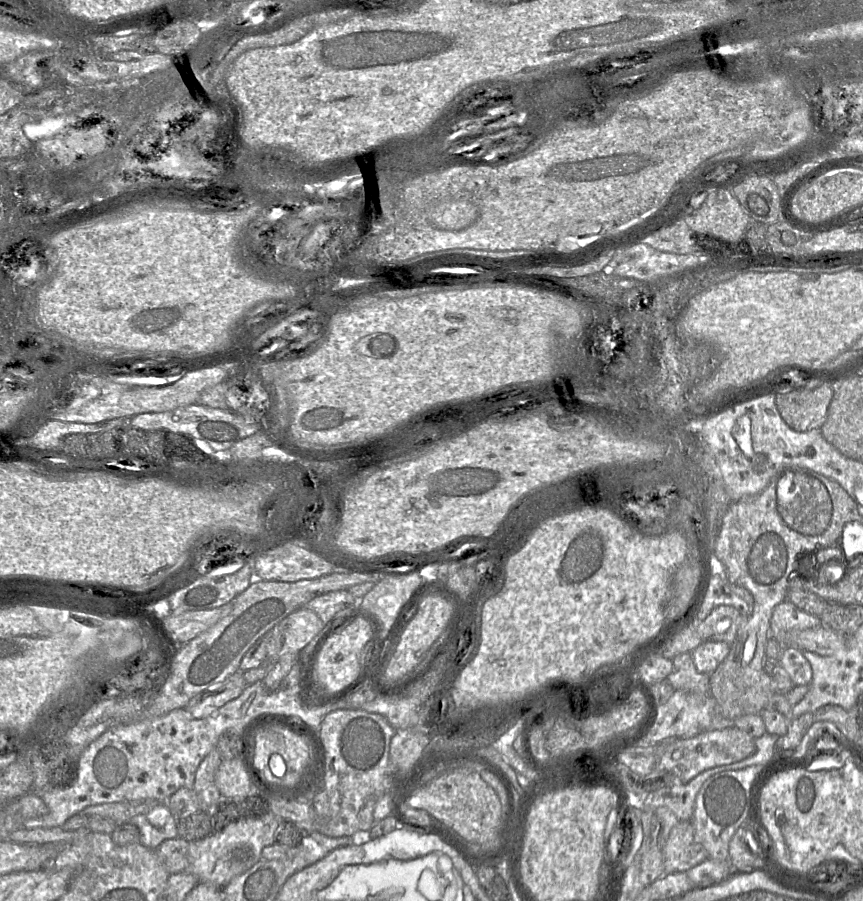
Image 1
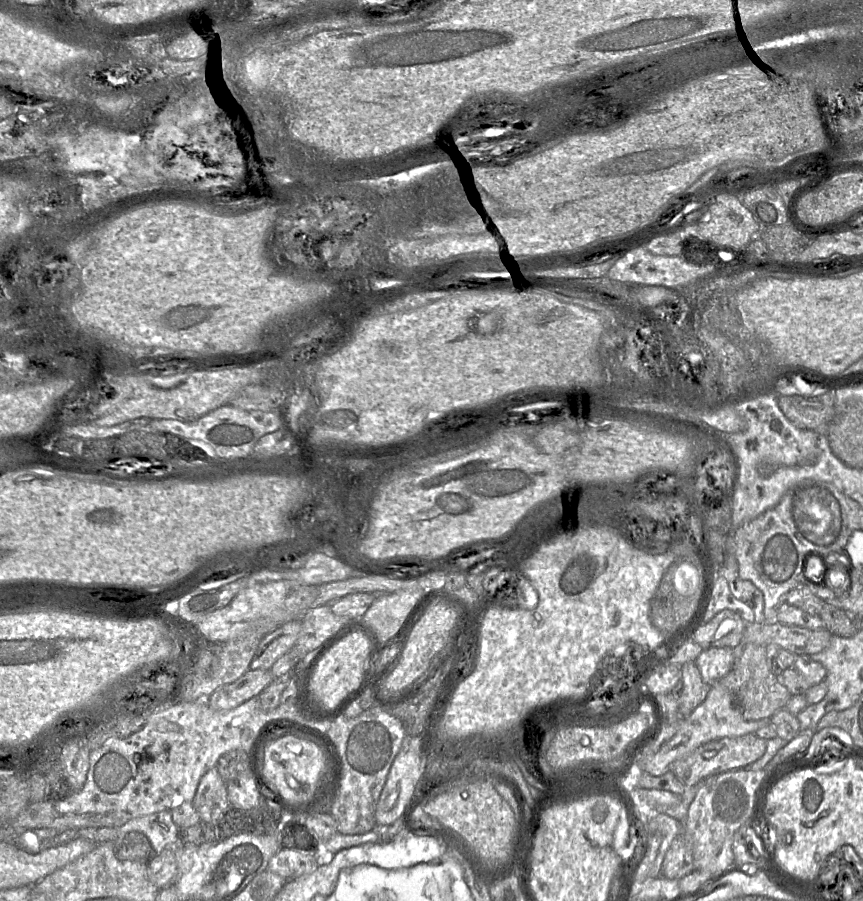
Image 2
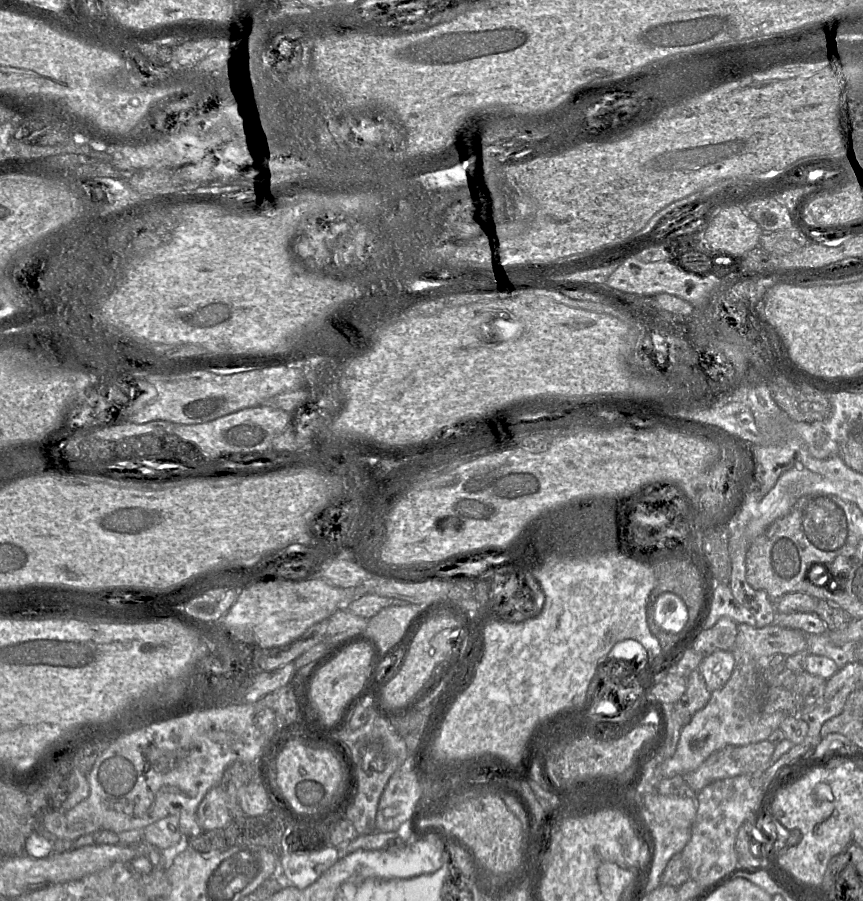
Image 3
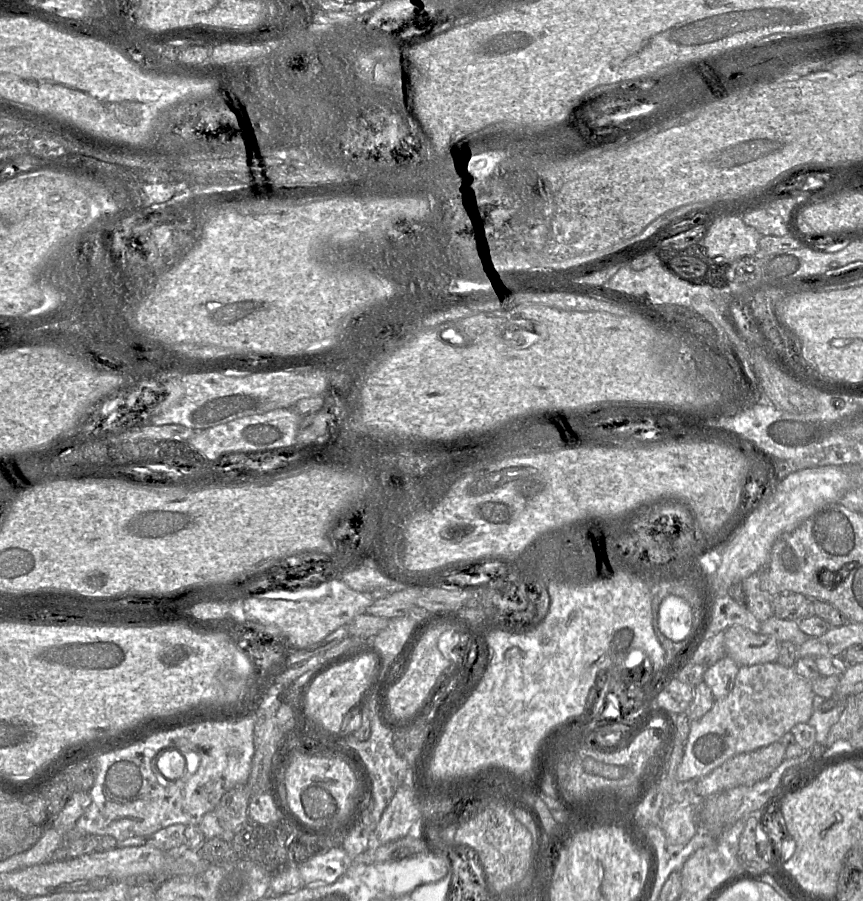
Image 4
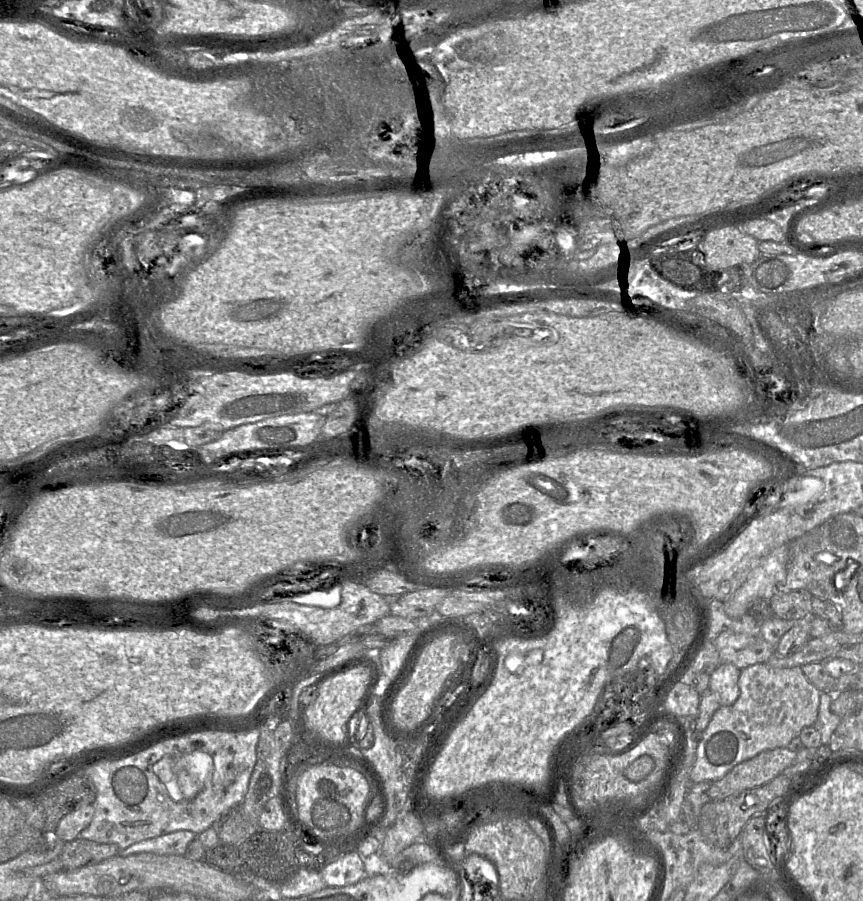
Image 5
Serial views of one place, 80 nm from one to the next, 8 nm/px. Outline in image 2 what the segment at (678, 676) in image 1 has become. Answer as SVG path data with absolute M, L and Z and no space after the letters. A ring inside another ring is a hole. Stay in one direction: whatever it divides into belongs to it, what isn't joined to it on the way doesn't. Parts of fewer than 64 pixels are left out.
M695 662L684 663L681 678L670 692L677 702L680 718L689 716L705 700L709 691L710 685L703 681Z

